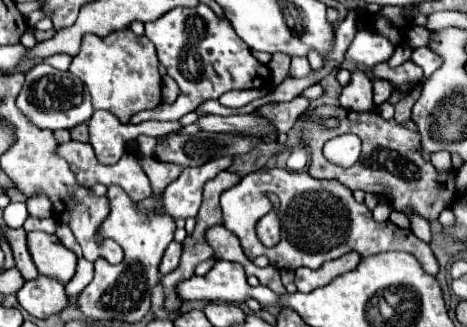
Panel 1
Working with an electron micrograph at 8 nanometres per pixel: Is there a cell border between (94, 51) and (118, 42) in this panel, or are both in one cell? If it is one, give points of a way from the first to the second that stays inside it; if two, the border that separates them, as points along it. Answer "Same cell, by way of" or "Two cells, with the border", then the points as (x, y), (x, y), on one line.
Same cell, by way of (108, 51)

